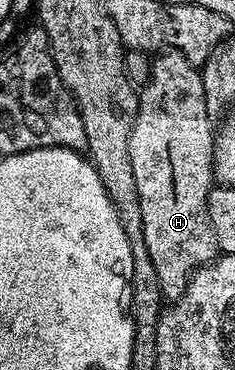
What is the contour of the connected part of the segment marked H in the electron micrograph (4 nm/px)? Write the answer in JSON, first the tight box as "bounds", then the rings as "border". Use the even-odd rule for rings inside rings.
{"bounds":[129,50,219,302],"border":[[[169,50],[162,51],[160,53],[162,56],[152,61],[149,80],[140,89],[129,153],[143,218],[143,242],[147,246],[147,254],[151,254],[151,266],[155,266],[155,274],[159,274],[162,297],[172,302],[185,293],[193,273],[217,259],[219,249],[215,230],[211,226],[211,218],[207,214],[209,191],[215,187],[213,175],[215,124],[207,114],[203,78],[198,65],[196,63],[193,65],[183,53],[167,51]]]}

